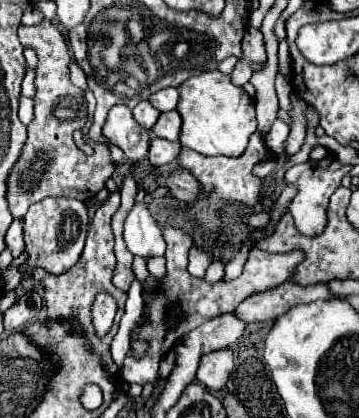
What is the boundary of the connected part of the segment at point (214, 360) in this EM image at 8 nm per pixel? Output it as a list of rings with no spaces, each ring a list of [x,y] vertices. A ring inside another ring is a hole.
[[[222,348],[202,356],[196,378],[208,390],[220,390],[226,386],[232,370],[234,370],[234,354],[230,348]]]

